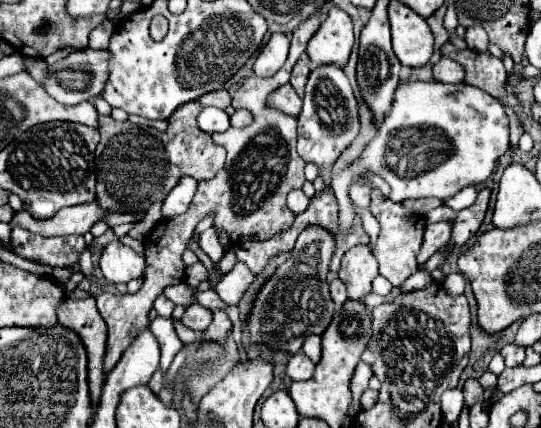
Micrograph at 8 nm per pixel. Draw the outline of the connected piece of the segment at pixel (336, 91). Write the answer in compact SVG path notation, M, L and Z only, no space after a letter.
M322 65L314 69L306 83L302 113L298 115L298 155L306 163L314 163L318 167L318 175L324 179L326 187L330 187L332 165L338 161L342 151L352 145L358 131L358 101L344 71L336 65Z

